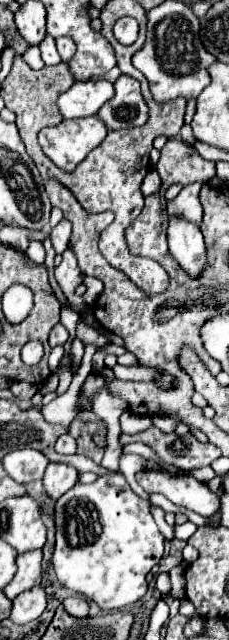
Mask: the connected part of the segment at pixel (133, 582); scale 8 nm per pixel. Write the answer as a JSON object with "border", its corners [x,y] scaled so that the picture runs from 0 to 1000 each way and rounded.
{"border":[[[467,738],[432,744],[432,750],[406,756],[328,756],[266,781],[249,781],[240,825],[249,825],[249,847],[223,881],[284,919],[371,931],[380,938],[424,941],[441,950],[467,953],[581,944],[642,925],[633,900],[677,881],[694,881],[712,869],[712,834],[694,831],[651,800],[651,784],[607,778],[572,766],[537,741]]]}

